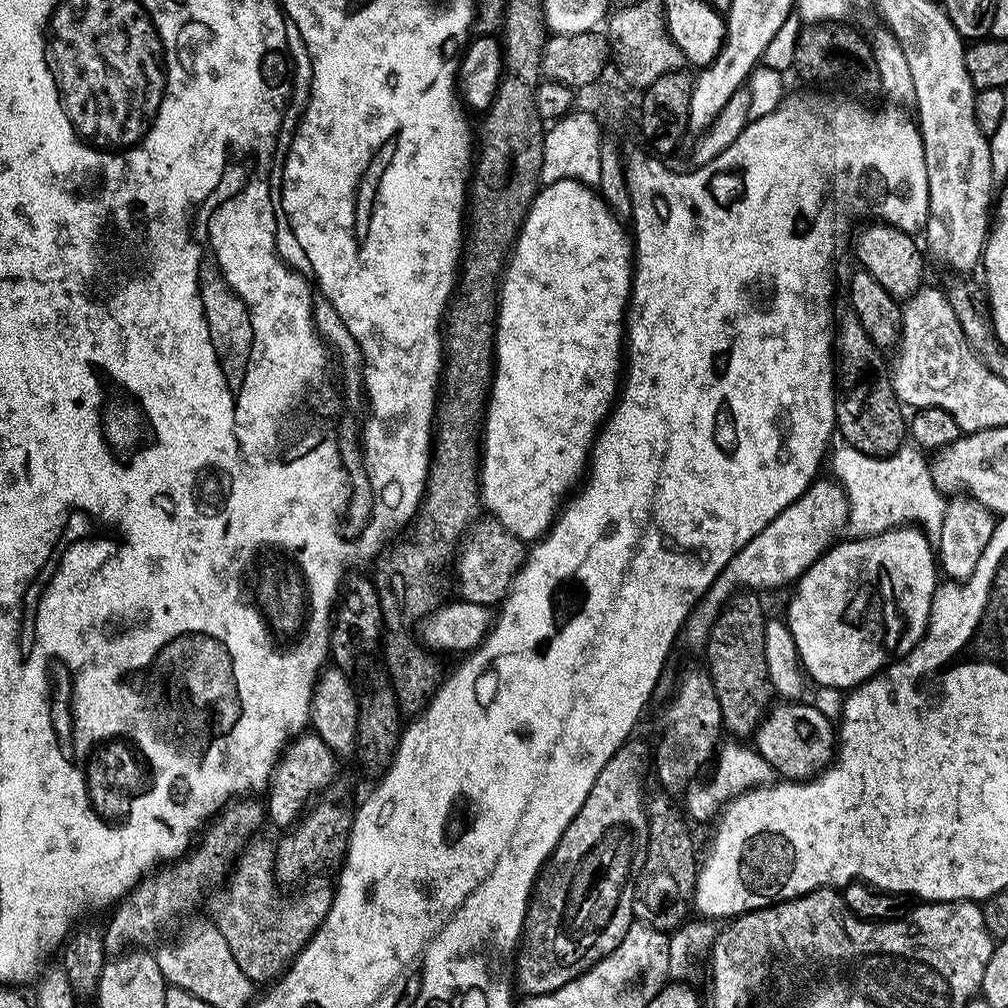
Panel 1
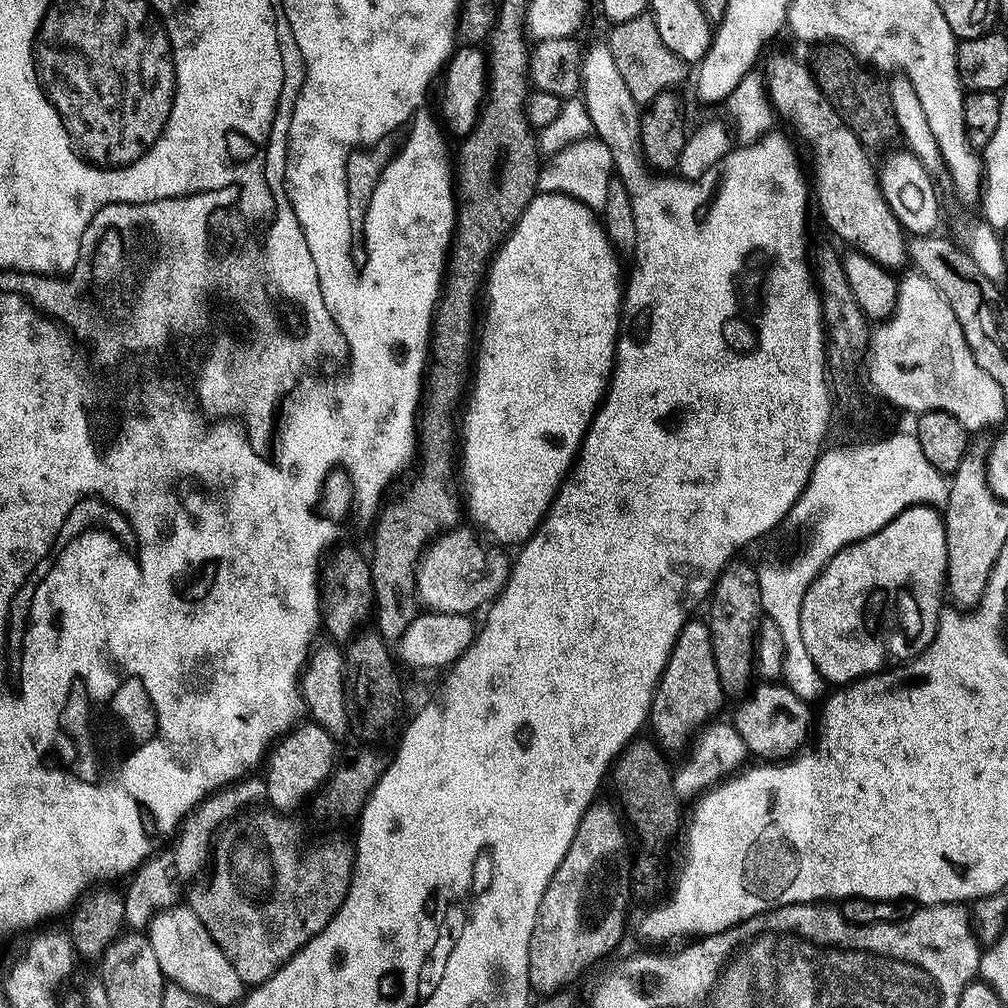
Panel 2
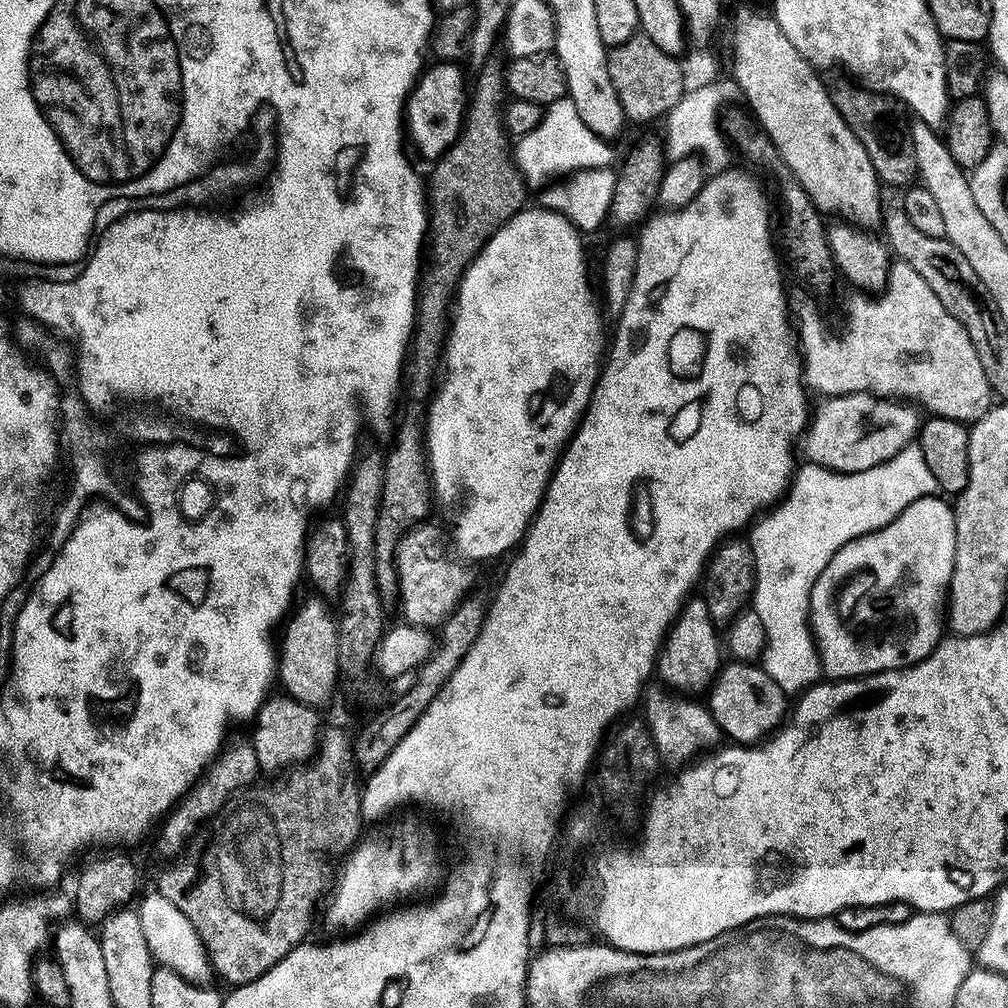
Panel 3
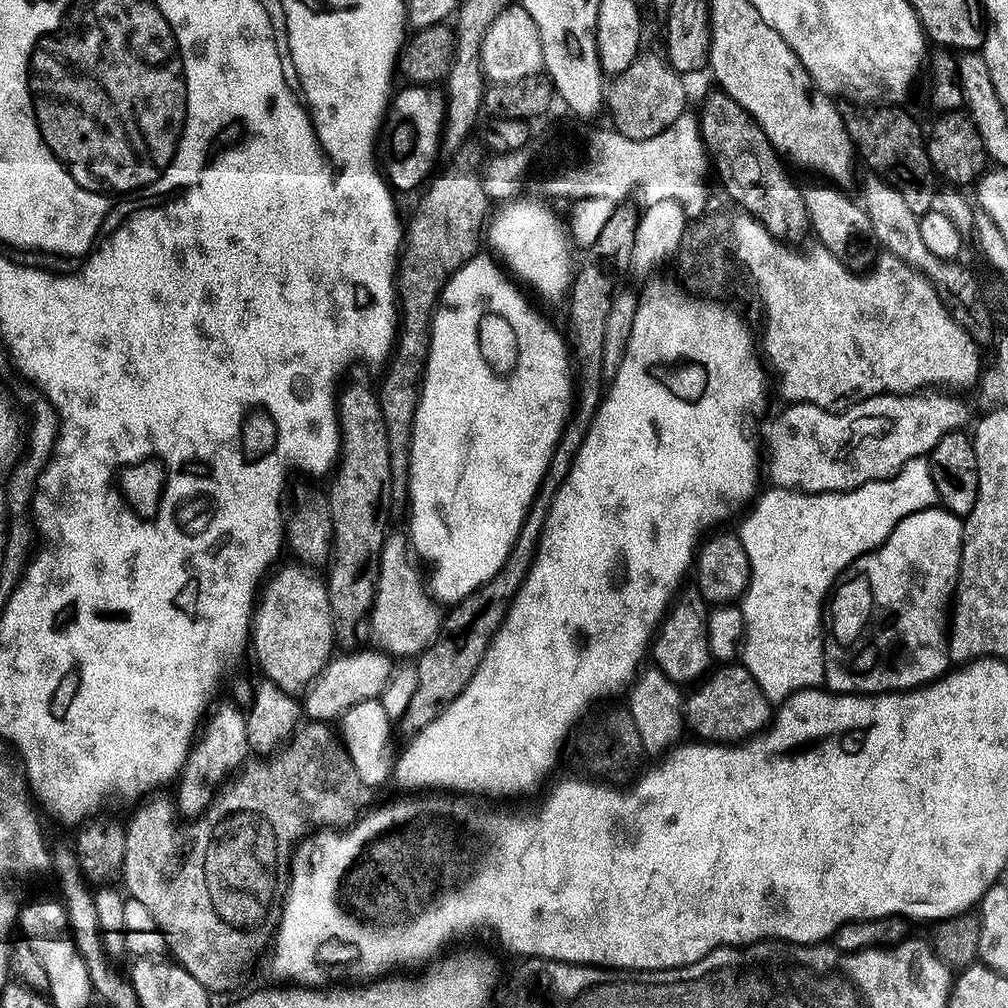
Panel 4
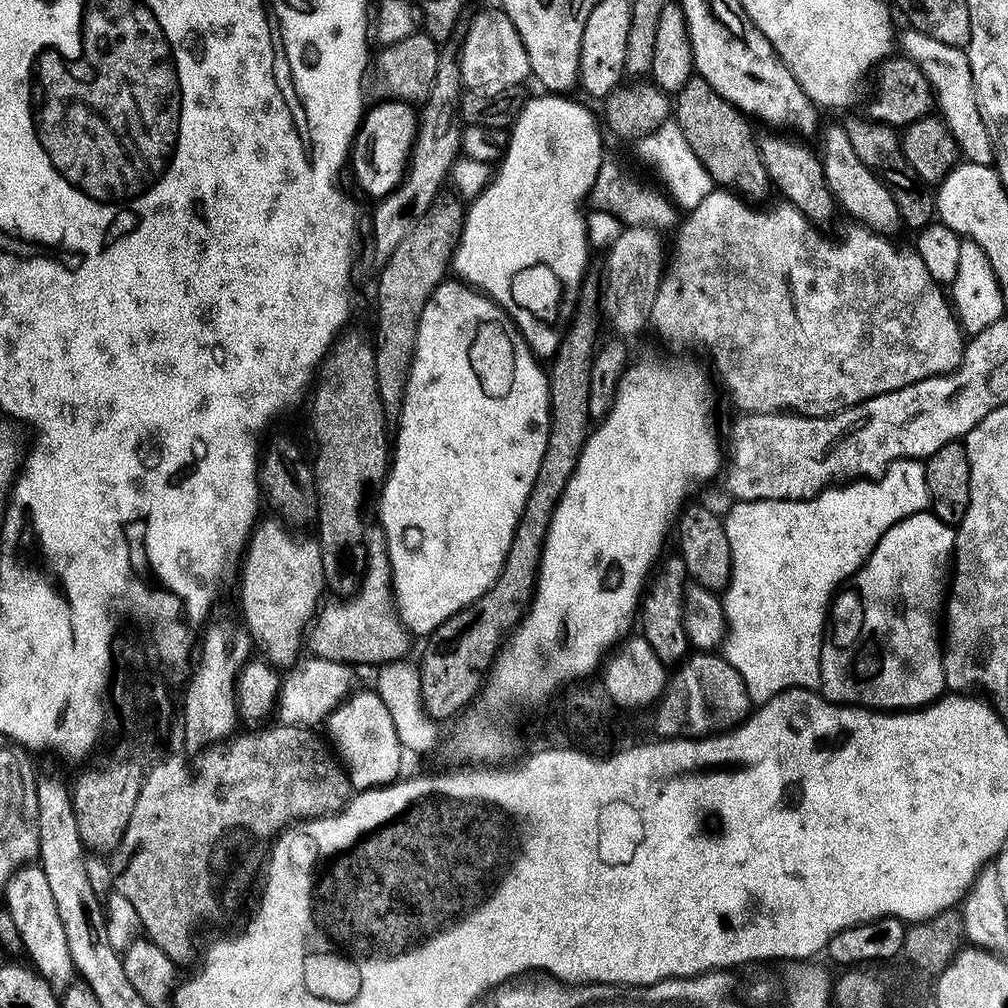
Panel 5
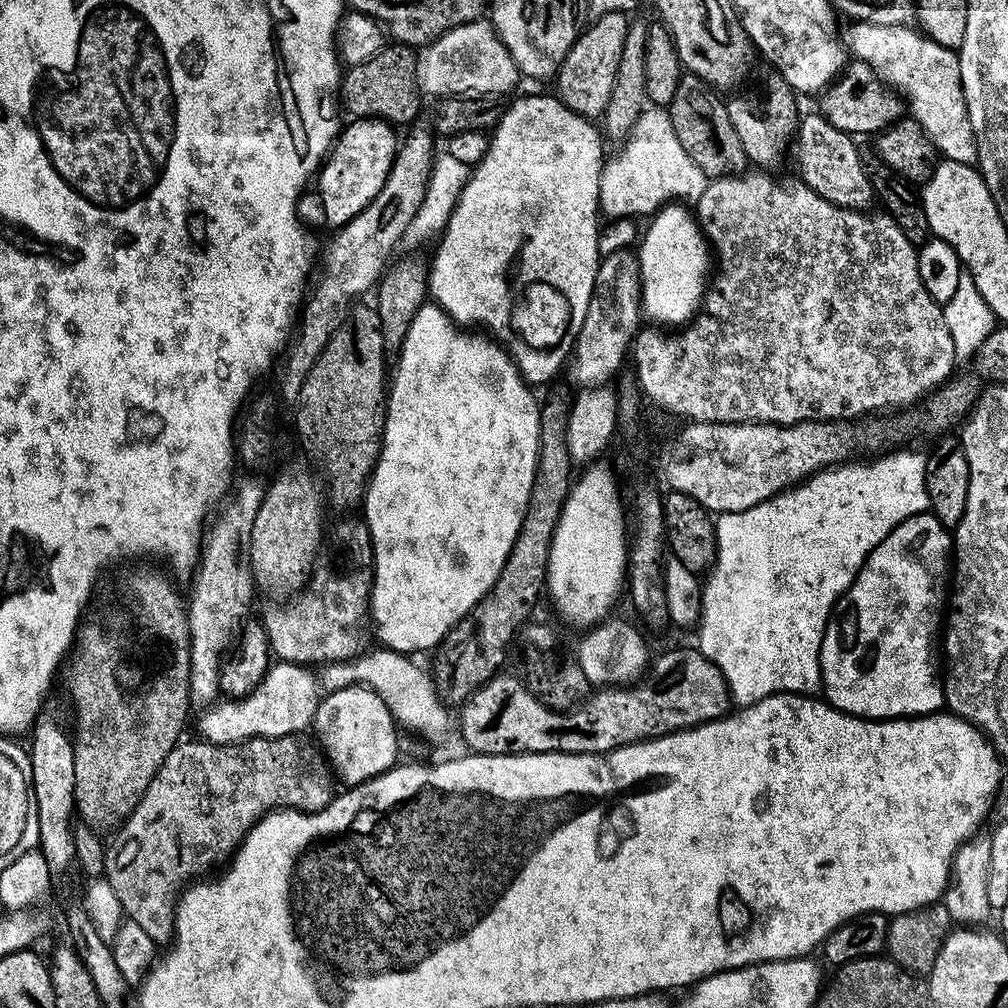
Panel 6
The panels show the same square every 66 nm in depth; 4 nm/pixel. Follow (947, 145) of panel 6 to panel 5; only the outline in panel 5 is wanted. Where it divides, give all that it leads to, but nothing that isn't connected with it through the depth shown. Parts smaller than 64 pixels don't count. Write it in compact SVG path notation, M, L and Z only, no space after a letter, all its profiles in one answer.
M909 29L904 31L900 38L903 50L901 53L915 62L930 81L938 112L940 108L939 115L953 134L961 155L967 161L991 165L995 159L995 152L991 149L988 131L977 110L977 96L973 88L973 76L967 51L930 38L921 29Z

